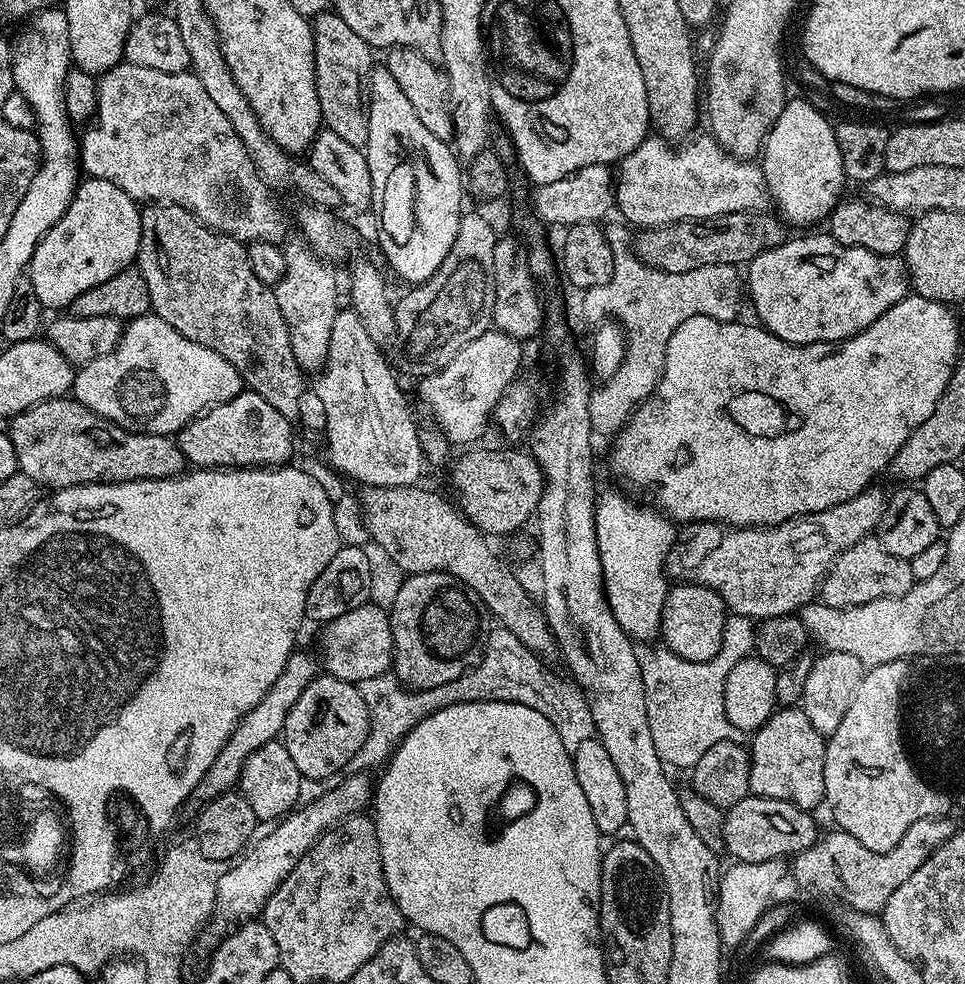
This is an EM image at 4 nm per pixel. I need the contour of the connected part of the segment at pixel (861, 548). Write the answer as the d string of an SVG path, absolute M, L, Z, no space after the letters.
M868 535L854 546L846 549L835 560L832 568L824 577L818 593L819 599L831 608L853 608L866 602L894 598L909 592L913 586L912 571L908 561L892 556L886 546L875 535Z

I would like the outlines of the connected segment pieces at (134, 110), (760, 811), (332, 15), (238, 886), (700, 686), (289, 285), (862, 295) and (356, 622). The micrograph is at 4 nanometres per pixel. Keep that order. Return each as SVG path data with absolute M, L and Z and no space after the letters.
M121 62L103 73L96 86L94 123L78 140L78 160L89 177L114 182L137 202L167 202L182 206L214 232L241 242L261 240L279 245L285 239L284 220L272 205L270 189L256 173L246 146L234 135L234 126L206 94L191 71L166 74Z
M750 794L724 812L725 851L731 854L731 859L744 864L797 856L812 848L819 840L820 830L812 816L815 815L811 811L794 806L790 802Z
M327 10L311 21L312 37L314 38L314 74L318 90L318 106L323 127L329 132L338 134L350 146L361 150L367 149L370 138L370 122L366 92L368 76L371 74L374 61L374 49L334 10Z
M363 773L348 777L338 786L323 791L312 801L293 809L269 833L263 834L233 863L225 867L216 883L217 913L221 912L232 922L248 922L263 913L270 894L294 870L294 866L306 854L308 847L325 832L346 817L359 813L372 796L372 784Z
M637 647L636 656L640 660L640 672L644 676L644 697L646 714L650 718L650 738L654 738L654 750L658 750L665 765L690 770L714 746L723 740L733 739L736 728L726 718L724 705L724 683L730 674L734 656L728 650L721 651L714 666L691 664L673 652L659 650L648 653L647 647Z
M300 238L290 240L282 248L284 276L276 283L274 291L290 334L292 356L305 373L316 374L323 369L324 361L328 358L330 334L338 311L336 276L331 266L324 261L327 259L321 258L307 242Z
M827 234L789 238L777 248L758 254L747 265L748 296L756 307L755 319L768 331L791 344L839 342L866 330L888 308L910 292L908 269L900 256L879 256L865 248L842 246Z
M375 602L360 604L346 614L327 621L323 625L324 633L320 636L319 659L327 675L358 685L366 678L378 678L385 675L392 667L392 627L388 621L389 613L384 612Z

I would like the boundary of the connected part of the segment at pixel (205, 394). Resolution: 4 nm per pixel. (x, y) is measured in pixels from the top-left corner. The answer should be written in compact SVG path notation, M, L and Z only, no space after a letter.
M149 314L127 321L121 331L118 346L108 354L83 365L75 373L70 392L79 404L89 408L94 415L117 424L125 432L172 436L205 410L234 398L244 387L245 382L238 370L234 370L226 358L198 342L190 342L178 334L174 326L162 322L162 318L155 314Z

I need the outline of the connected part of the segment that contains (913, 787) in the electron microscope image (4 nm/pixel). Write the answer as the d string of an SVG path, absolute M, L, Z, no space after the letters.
M891 660L885 664L871 665L865 671L862 682L858 682L858 694L854 694L854 702L850 702L850 710L846 710L846 718L842 718L838 730L834 730L832 735L827 737L824 746L826 750L824 794L827 803L829 805L832 803L832 816L840 823L837 824L839 831L858 838L858 842L862 842L866 850L875 852L894 850L894 846L902 842L902 834L906 834L906 830L910 830L914 822L931 816L944 818L949 815L949 795L934 787L923 775L920 777L904 750L900 679L904 675L905 677L909 675L906 665L904 660Z

